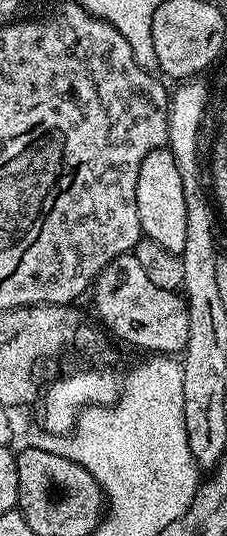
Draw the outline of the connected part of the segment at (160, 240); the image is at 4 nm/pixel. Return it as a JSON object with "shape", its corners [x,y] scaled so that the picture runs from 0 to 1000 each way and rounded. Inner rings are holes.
{"shape":[[[736,274],[674,278],[612,312],[612,341],[595,349],[621,433],[705,461],[789,476],[824,455],[824,371],[806,334],[771,304],[771,289]]]}

